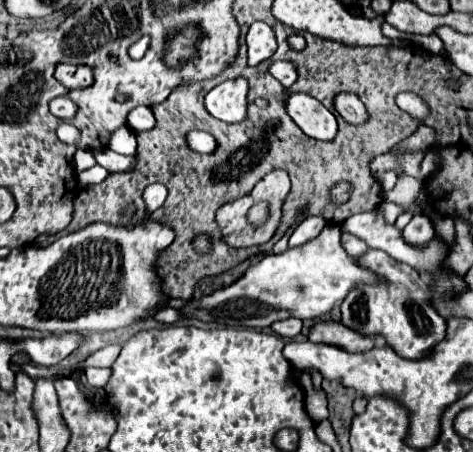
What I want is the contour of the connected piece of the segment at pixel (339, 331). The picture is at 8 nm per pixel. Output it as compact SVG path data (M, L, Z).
M333 319L315 323L309 331L309 339L313 343L339 345L341 349L347 349L347 351L367 351L375 347L375 337L369 337L369 335L363 337L363 333L343 325L341 321L333 321Z

